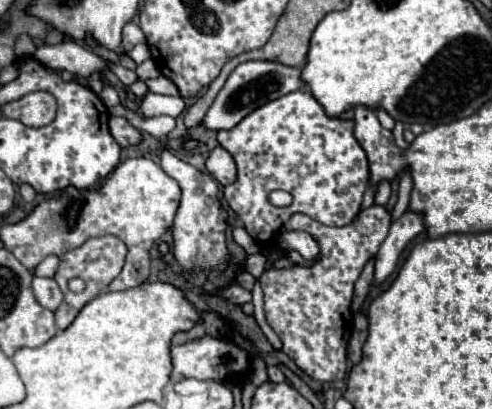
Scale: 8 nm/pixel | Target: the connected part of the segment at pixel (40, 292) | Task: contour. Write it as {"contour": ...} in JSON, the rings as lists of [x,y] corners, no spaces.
{"contour":[[[33,279],[33,291],[35,291],[35,297],[37,297],[39,305],[49,307],[49,309],[55,309],[55,307],[51,307],[53,305],[51,299],[53,299],[57,287],[53,289],[49,283],[53,283],[53,281],[51,279]]]}

